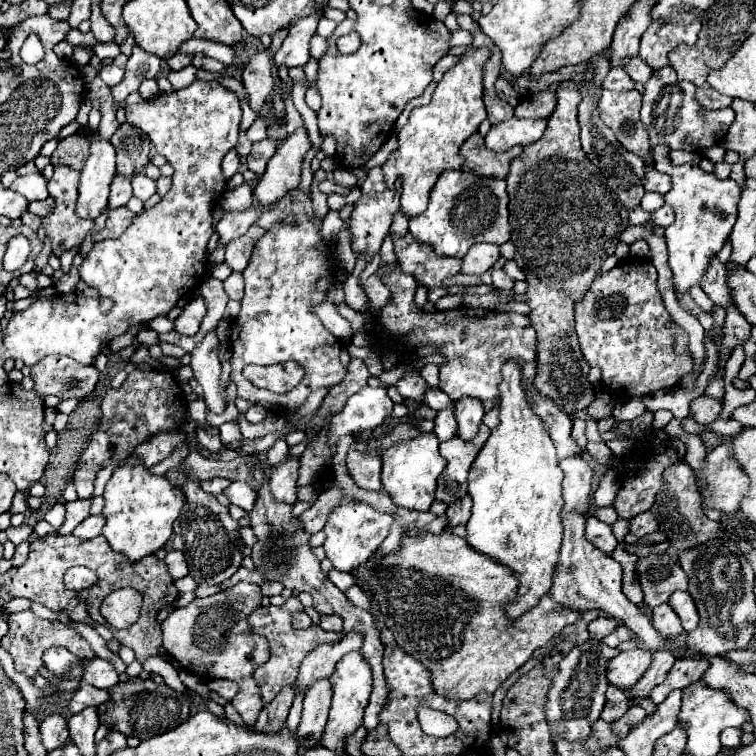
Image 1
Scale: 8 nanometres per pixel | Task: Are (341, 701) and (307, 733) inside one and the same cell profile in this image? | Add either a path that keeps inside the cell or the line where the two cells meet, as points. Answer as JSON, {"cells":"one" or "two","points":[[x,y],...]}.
{"cells":"two","points":[[320,746],[320,738],[324,733],[324,728],[326,727],[326,722],[328,721],[333,696],[332,685],[330,684],[329,679]]}

